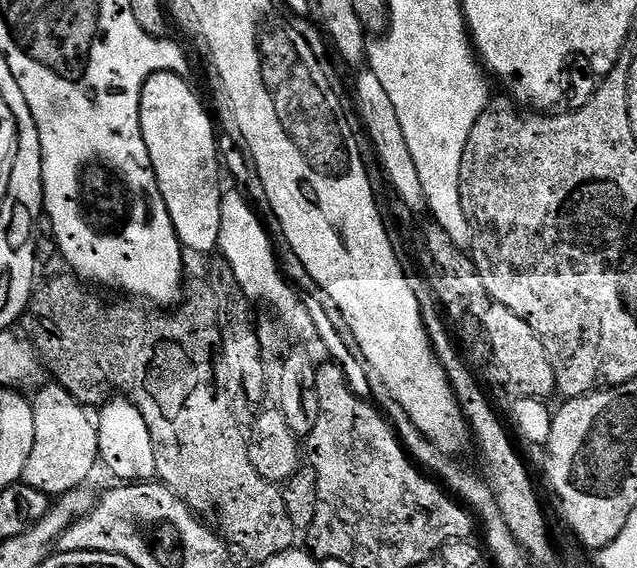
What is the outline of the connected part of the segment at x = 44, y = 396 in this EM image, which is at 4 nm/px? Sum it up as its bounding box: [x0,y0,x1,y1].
[23,381,99,497]

